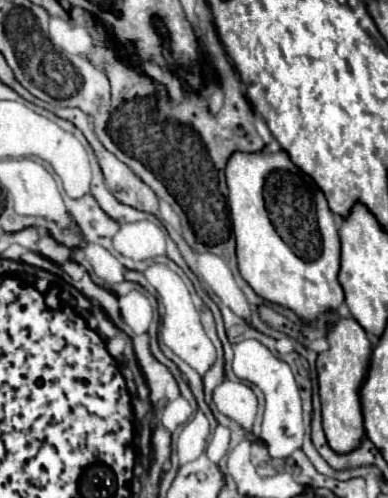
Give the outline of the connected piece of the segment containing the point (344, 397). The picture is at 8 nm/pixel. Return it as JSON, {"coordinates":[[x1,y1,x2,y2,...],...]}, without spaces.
{"coordinates":[[340,319,328,333,330,349,318,355,318,385,322,399,322,423,328,445,334,453,346,455,360,447,366,437,364,415,360,403,360,389,368,377,368,367,372,359,372,345,366,331,356,323,356,319]]}

